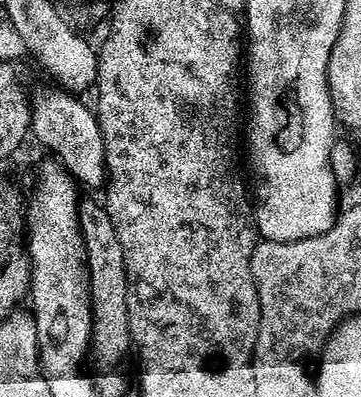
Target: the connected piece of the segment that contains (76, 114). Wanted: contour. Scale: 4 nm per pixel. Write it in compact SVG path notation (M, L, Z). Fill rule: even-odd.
M47 87L32 94L30 134L47 147L58 162L84 188L102 188L107 179L105 142L96 114L81 103L81 99L59 87ZM52 87L52 88L51 88Z

